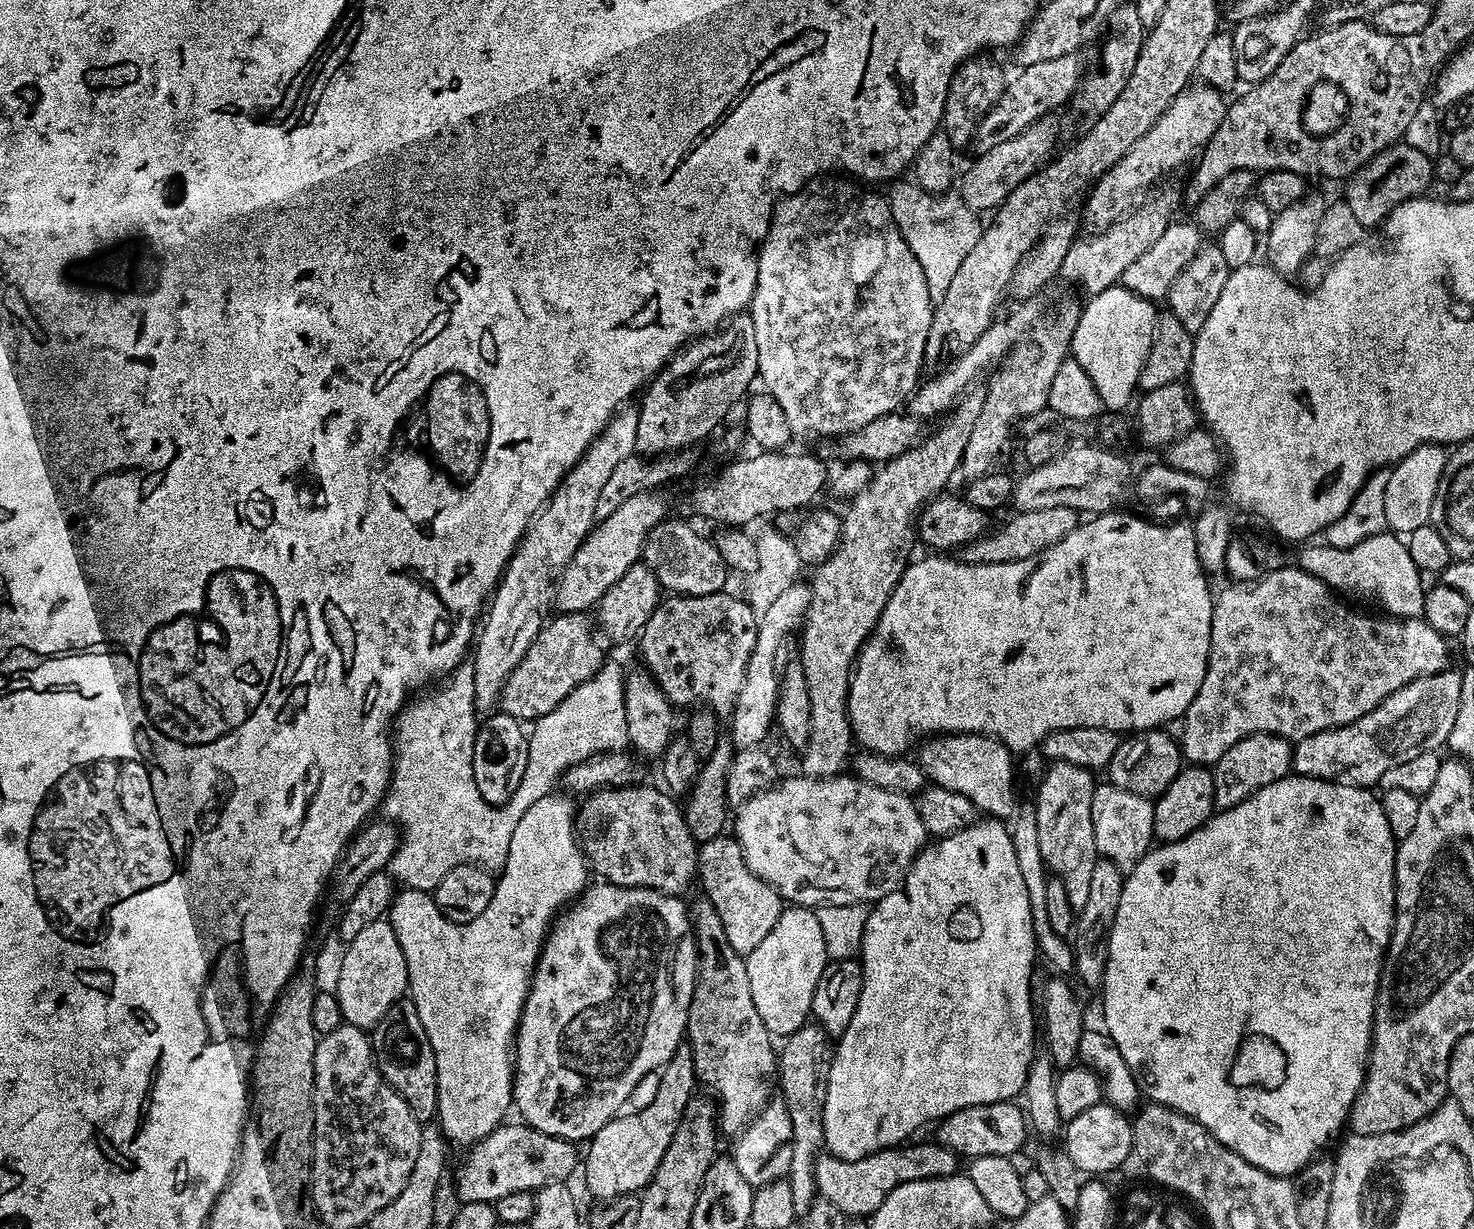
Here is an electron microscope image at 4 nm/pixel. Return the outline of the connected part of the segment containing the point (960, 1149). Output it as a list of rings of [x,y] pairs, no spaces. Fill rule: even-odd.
[[[1012,1100],[993,1104],[975,1104],[944,1117],[935,1125],[935,1143],[949,1148],[961,1158],[974,1156],[1009,1156],[1021,1151],[1030,1137],[1030,1120]]]

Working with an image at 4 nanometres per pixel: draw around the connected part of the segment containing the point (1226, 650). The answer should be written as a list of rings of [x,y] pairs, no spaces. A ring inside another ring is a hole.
[[[1285,566],[1283,568],[1276,569],[1275,572],[1270,572],[1261,575],[1261,580],[1257,584],[1240,584],[1244,582],[1232,582],[1229,588],[1224,588],[1215,597],[1214,603],[1212,605],[1212,625],[1210,626],[1210,650],[1206,653],[1206,663],[1204,666],[1204,677],[1202,682],[1197,684],[1196,693],[1194,694],[1194,702],[1188,703],[1187,708],[1183,709],[1182,712],[1182,725],[1184,724],[1184,733],[1179,733],[1178,743],[1180,745],[1180,751],[1182,753],[1183,759],[1187,761],[1189,765],[1192,766],[1215,766],[1218,762],[1218,758],[1222,758],[1222,754],[1226,754],[1226,750],[1230,750],[1230,746],[1234,746],[1234,742],[1242,742],[1242,738],[1246,738],[1250,734],[1258,734],[1259,732],[1265,732],[1266,734],[1274,734],[1275,736],[1280,736],[1282,739],[1289,742],[1303,742],[1306,738],[1311,736],[1320,736],[1321,734],[1327,733],[1328,728],[1340,728],[1340,730],[1347,729],[1348,725],[1356,723],[1357,720],[1361,720],[1366,714],[1370,714],[1370,710],[1377,708],[1383,700],[1387,698],[1394,690],[1398,690],[1402,686],[1406,686],[1410,682],[1414,682],[1420,676],[1432,676],[1436,672],[1441,672],[1449,667],[1450,662],[1448,662],[1448,648],[1444,643],[1446,643],[1445,637],[1442,636],[1438,630],[1432,629],[1427,621],[1423,618],[1393,618],[1387,614],[1376,614],[1380,616],[1367,616],[1364,612],[1355,612],[1352,607],[1349,606],[1337,593],[1333,592],[1327,584],[1322,583],[1318,578],[1314,578],[1310,574],[1306,574],[1299,566]]]

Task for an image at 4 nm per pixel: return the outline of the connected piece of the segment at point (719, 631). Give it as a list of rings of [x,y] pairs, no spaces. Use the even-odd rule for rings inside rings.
[[[730,592],[700,596],[674,594],[665,597],[647,620],[638,638],[640,656],[644,659],[643,667],[656,679],[656,687],[662,690],[665,698],[677,709],[688,708],[691,704],[705,704],[718,715],[731,717],[757,641],[758,626],[750,604],[745,599],[738,598],[730,595]]]

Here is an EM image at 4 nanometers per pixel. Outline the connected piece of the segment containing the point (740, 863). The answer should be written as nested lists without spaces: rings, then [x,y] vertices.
[[[728,834],[705,840],[699,845],[697,875],[704,890],[703,895],[713,902],[722,919],[730,946],[746,958],[774,928],[783,912],[784,901],[764,879],[758,878],[746,866],[739,842]]]

